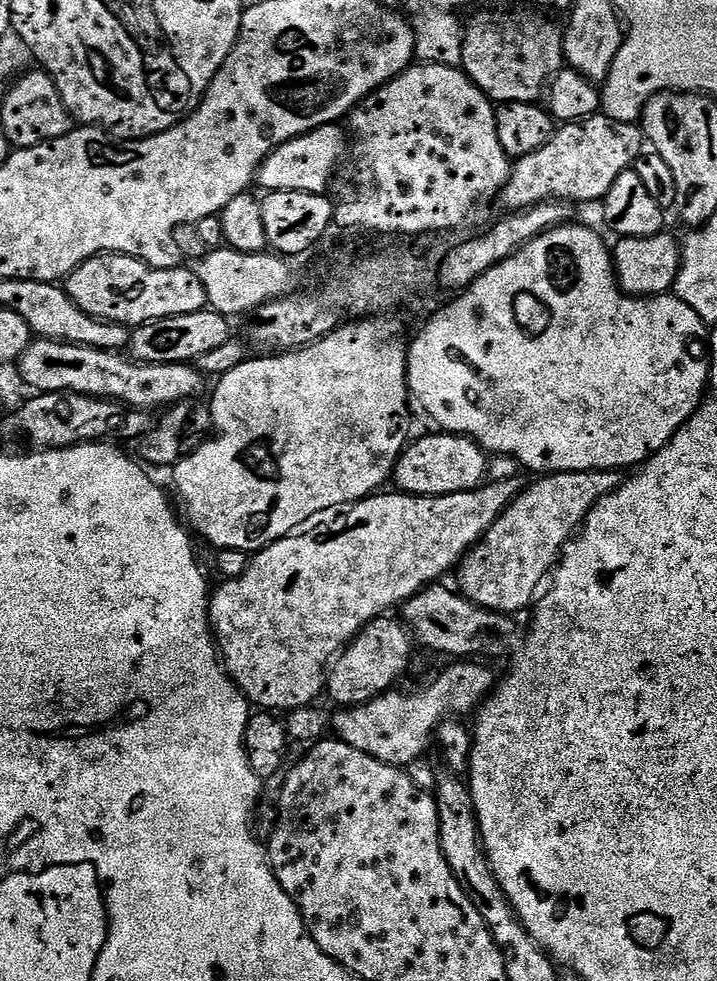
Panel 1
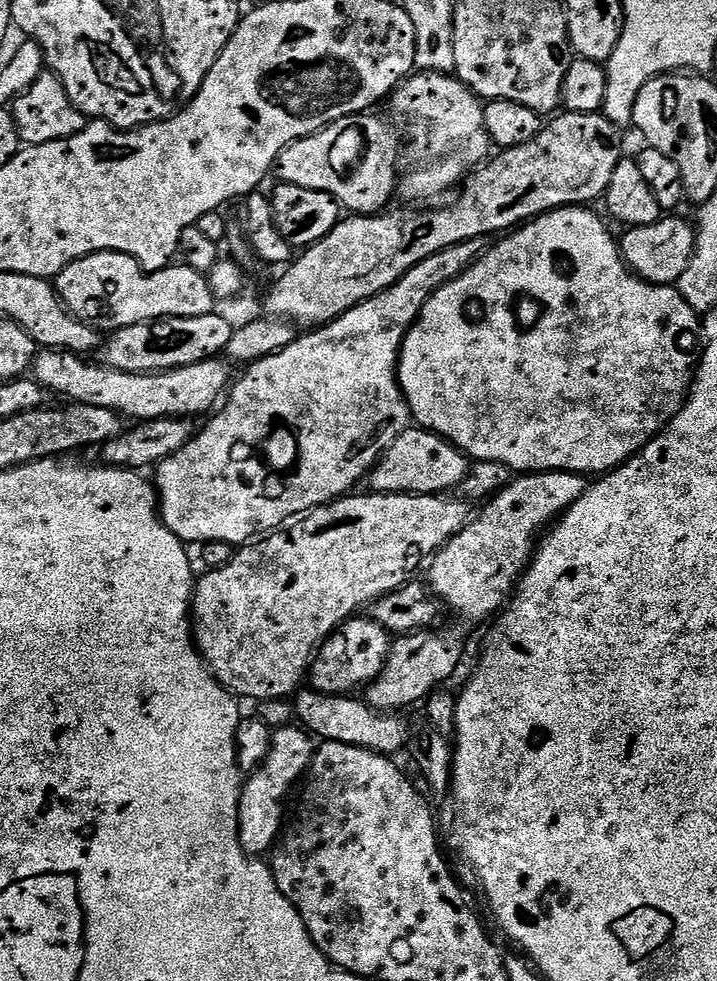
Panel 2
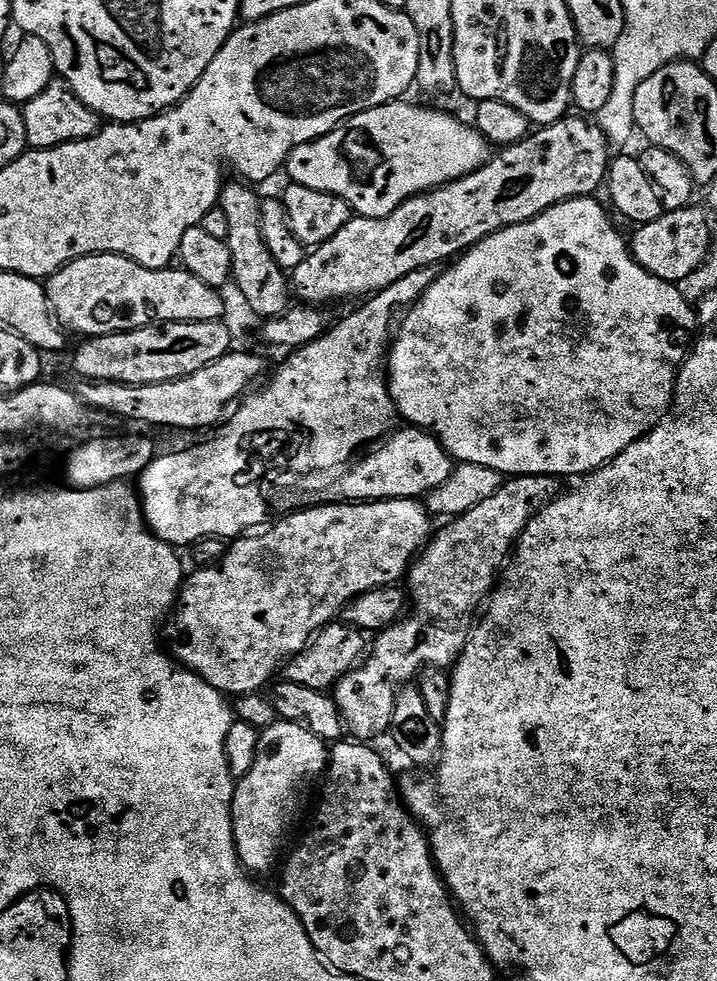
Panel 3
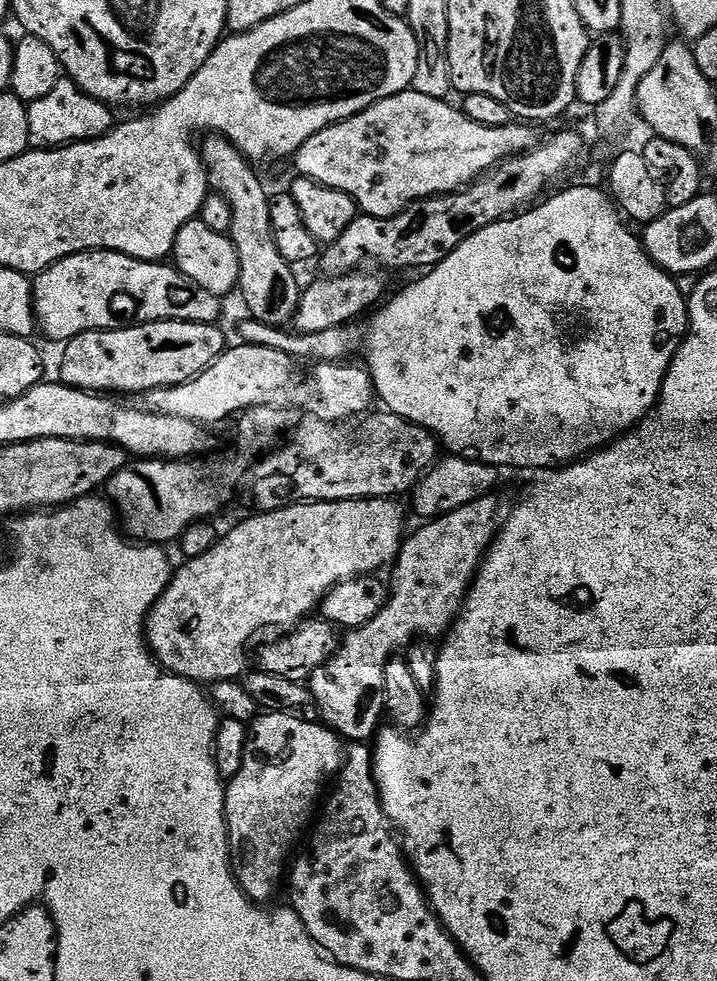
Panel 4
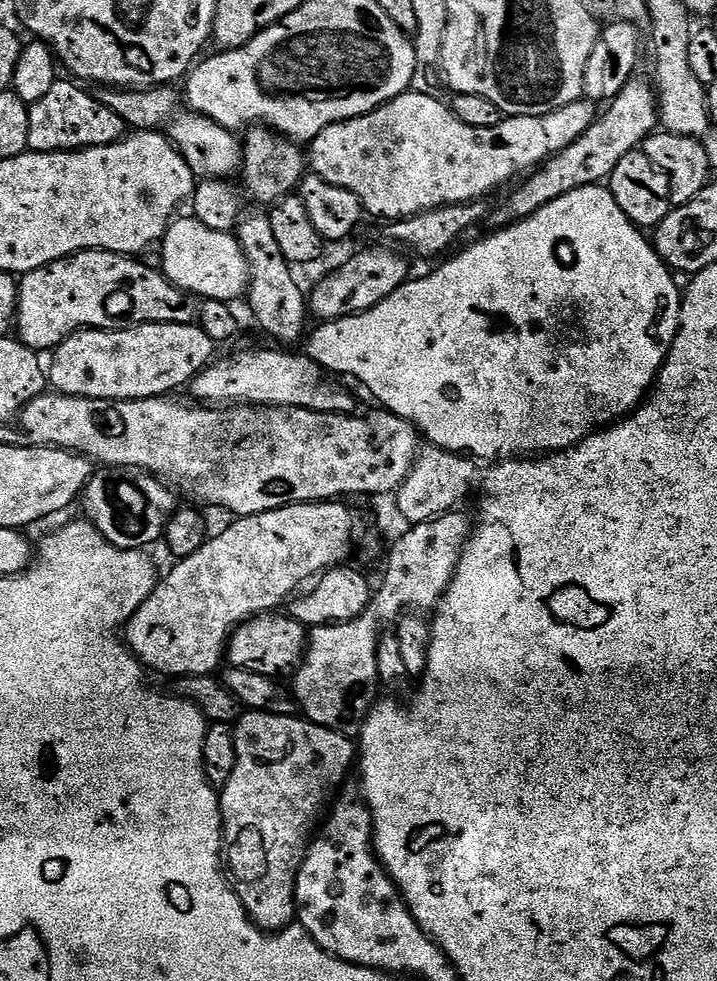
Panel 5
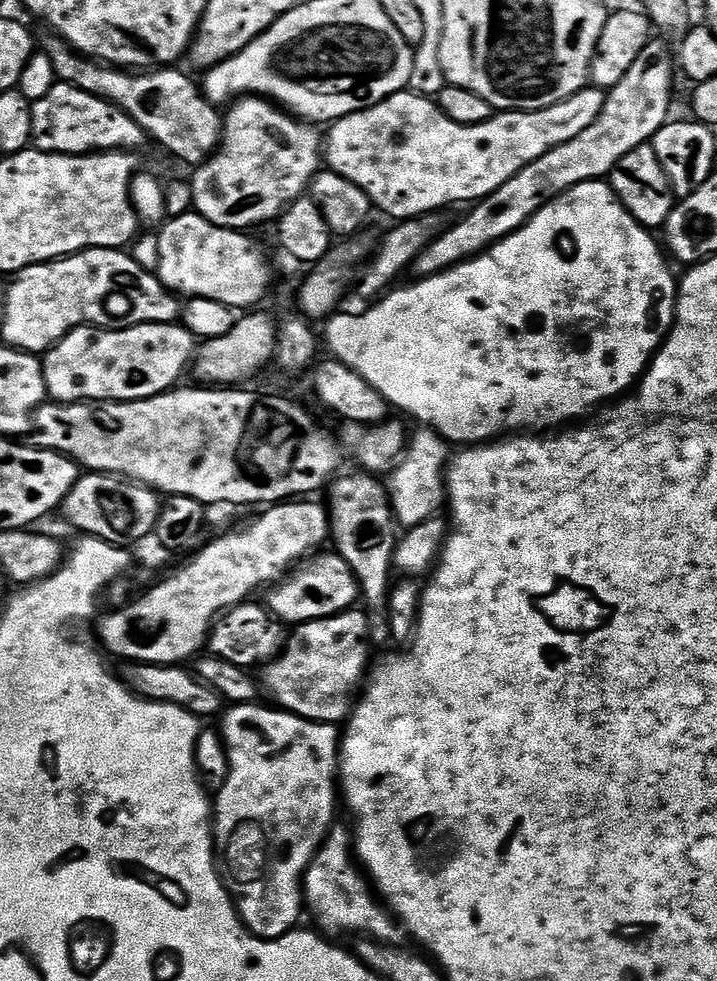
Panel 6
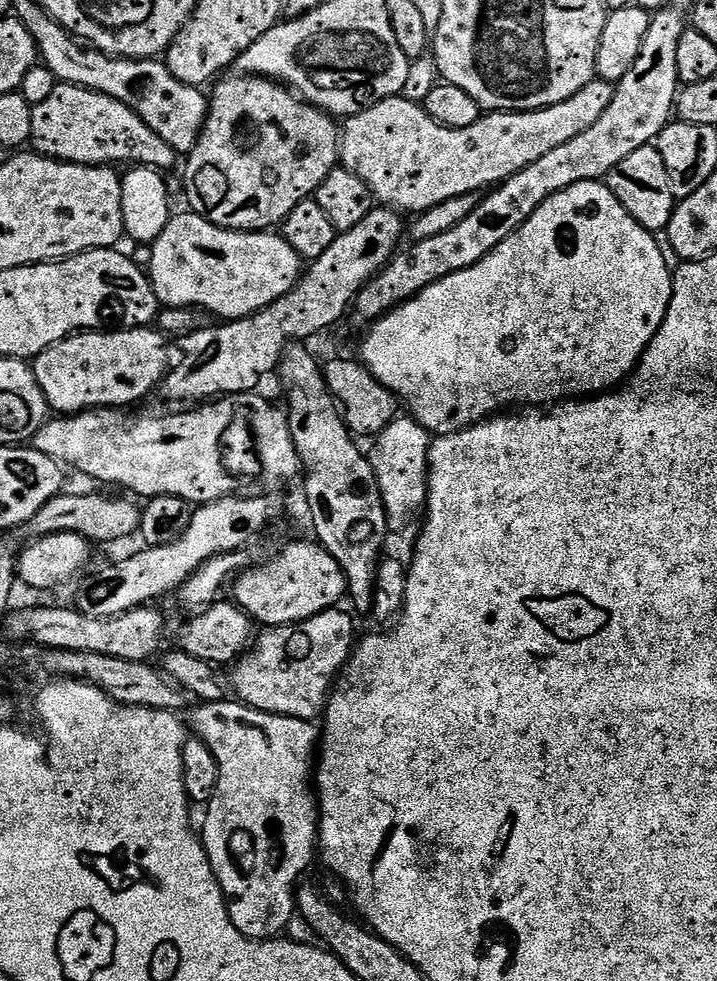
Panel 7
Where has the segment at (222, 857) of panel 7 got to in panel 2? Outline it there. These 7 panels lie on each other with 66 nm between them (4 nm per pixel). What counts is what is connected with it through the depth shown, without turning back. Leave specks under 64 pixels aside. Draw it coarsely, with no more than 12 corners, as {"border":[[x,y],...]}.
{"border":[[303,727],[273,731],[266,762],[243,781],[240,841],[273,851],[284,799],[311,769]]}

